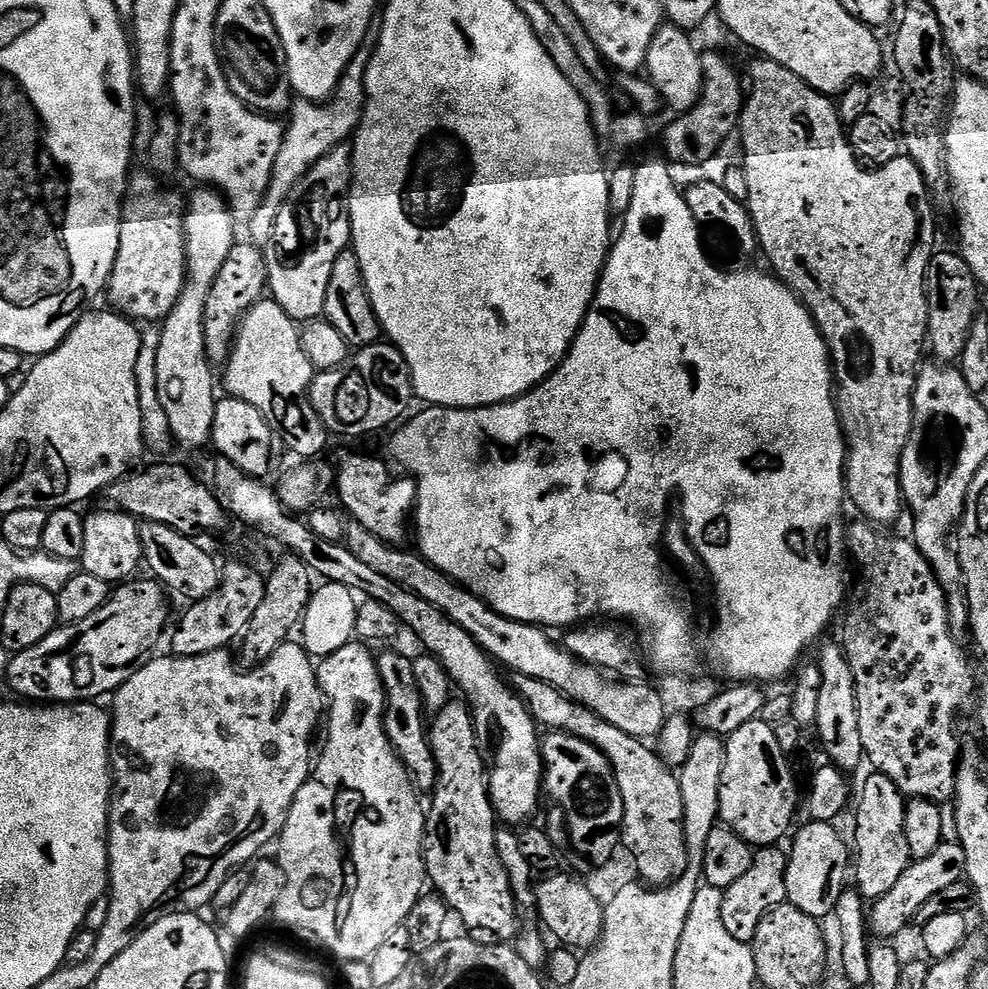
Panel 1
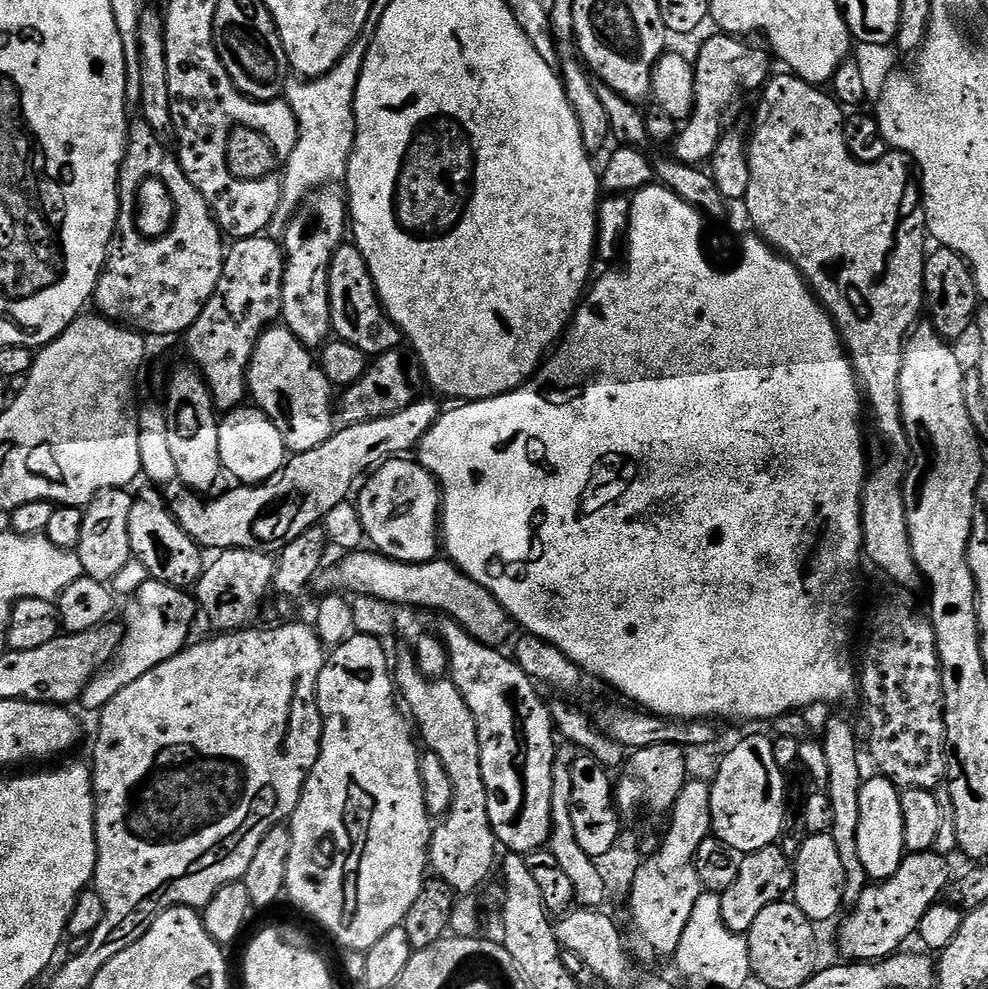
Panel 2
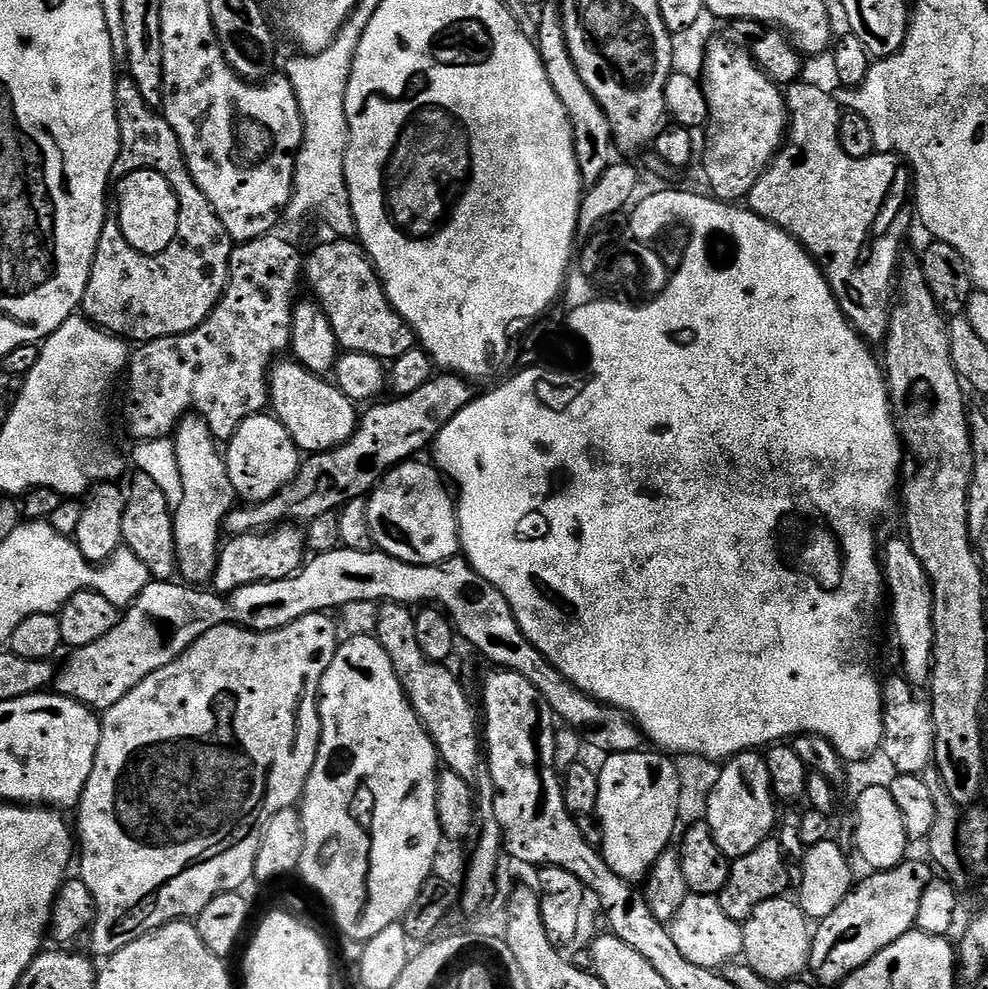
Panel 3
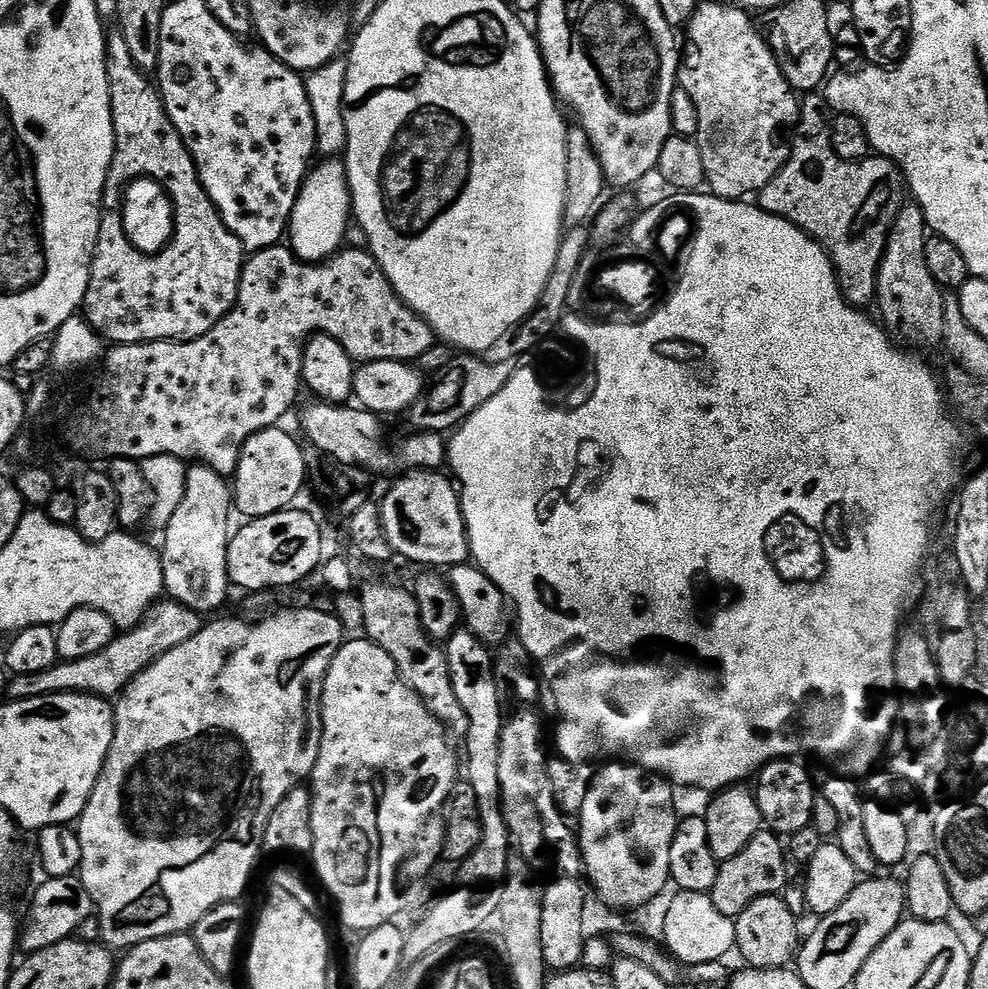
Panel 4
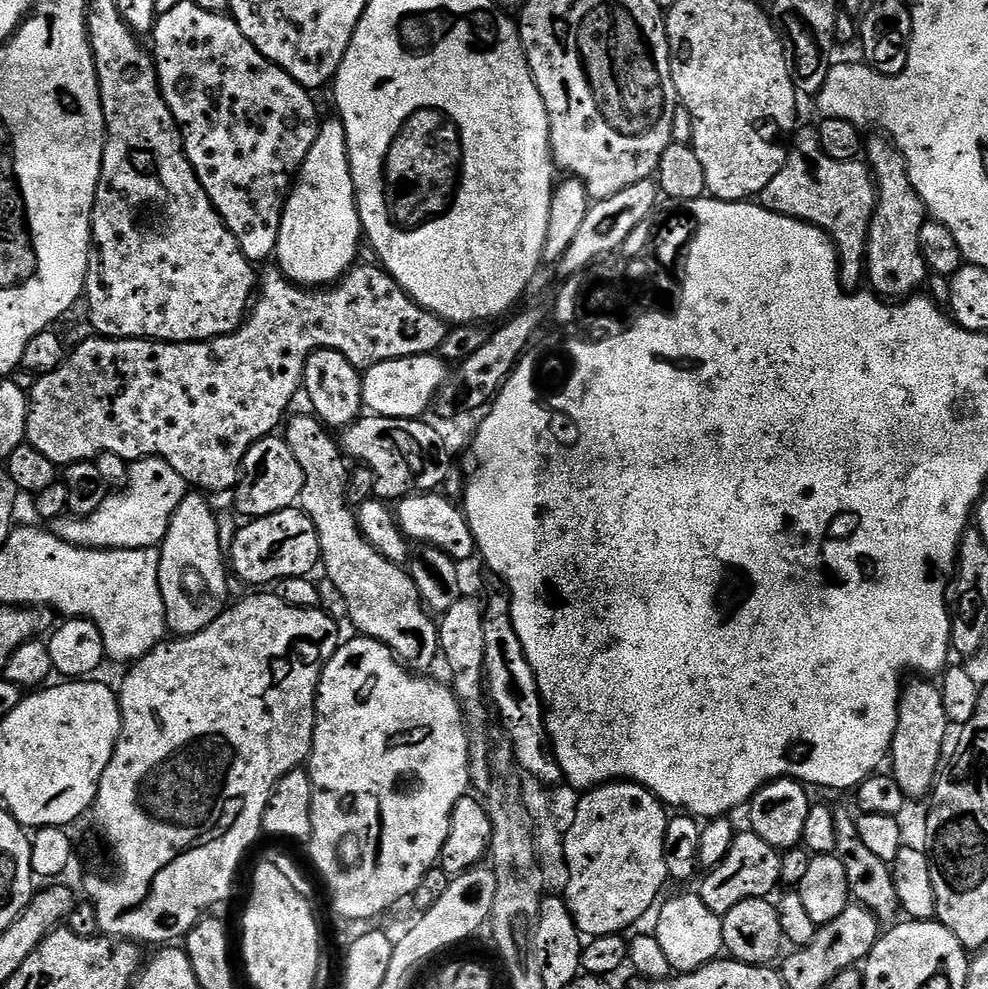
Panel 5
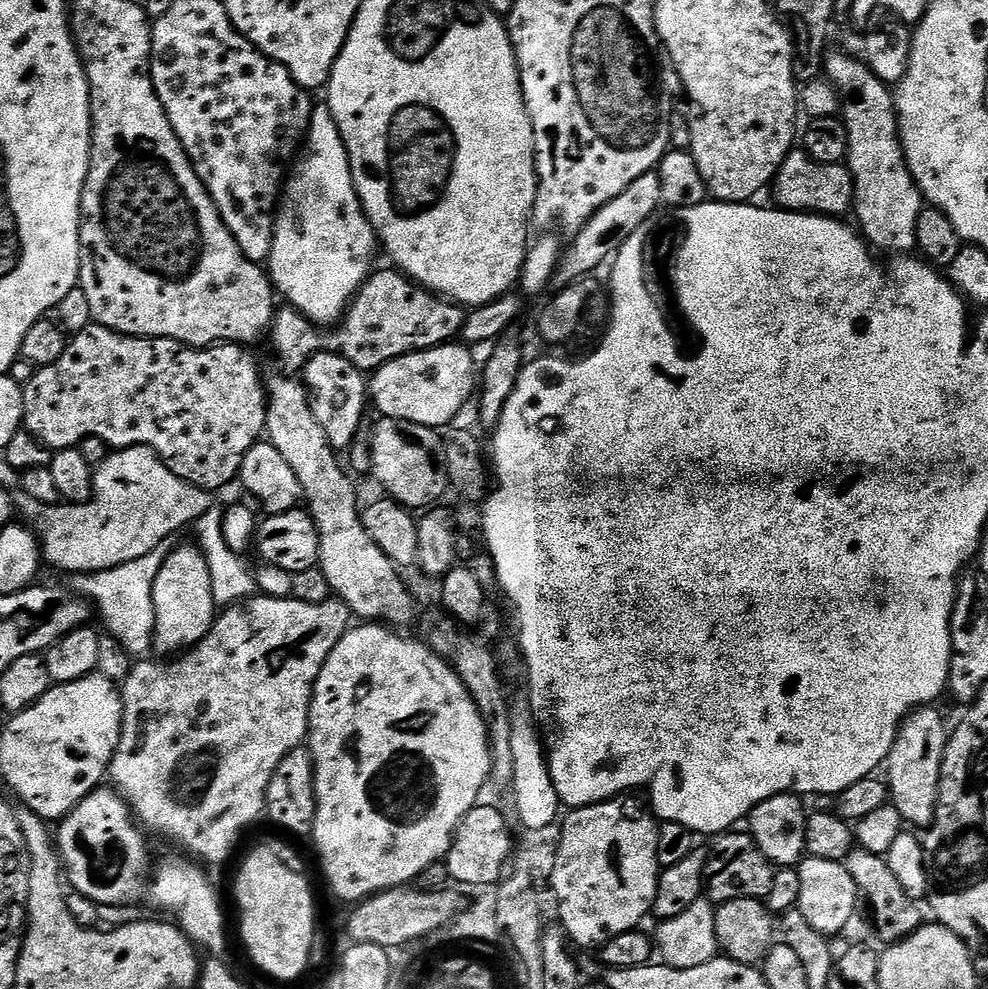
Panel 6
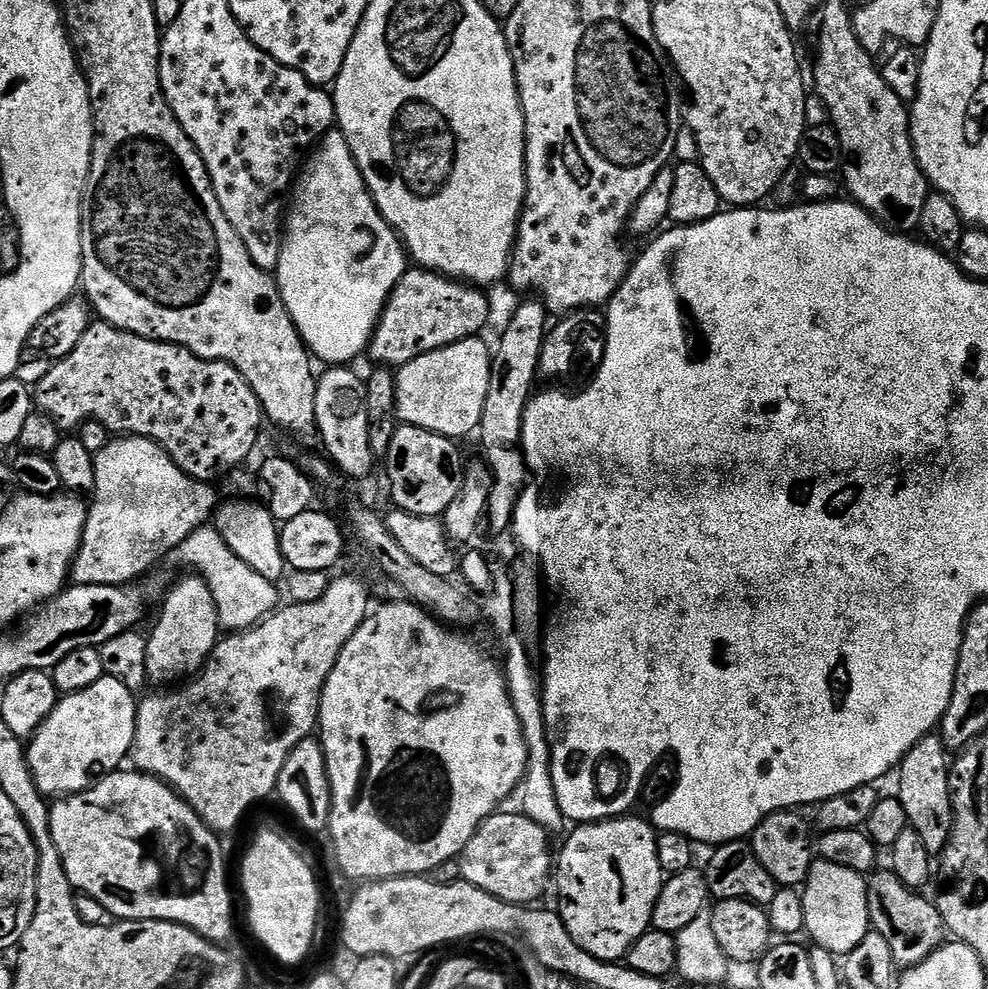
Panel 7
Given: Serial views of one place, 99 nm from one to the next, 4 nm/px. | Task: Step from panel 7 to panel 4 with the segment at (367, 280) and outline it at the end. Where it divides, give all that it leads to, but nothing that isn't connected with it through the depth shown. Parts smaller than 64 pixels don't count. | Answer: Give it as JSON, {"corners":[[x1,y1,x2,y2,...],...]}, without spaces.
{"corners":[[324,158,319,162,304,178,286,233,287,239,292,239,290,247,297,260,305,262,323,262,341,251,352,212,352,193,348,190,348,170,343,159]]}

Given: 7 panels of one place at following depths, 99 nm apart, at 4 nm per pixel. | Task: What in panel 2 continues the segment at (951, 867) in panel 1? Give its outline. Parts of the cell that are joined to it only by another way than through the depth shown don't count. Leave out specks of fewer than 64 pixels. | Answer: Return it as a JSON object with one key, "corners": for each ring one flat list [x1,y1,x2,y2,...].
{"corners":[[939,851,913,852,905,855,898,870,888,880,873,883,864,889,864,893,858,898,858,902,851,905,848,917,843,917,844,925,840,928,840,952,845,961,848,962,883,962,889,956,899,953,905,947,908,939,917,935,922,914,931,904,937,903,945,895,950,883,948,876,948,860,939,856]]}

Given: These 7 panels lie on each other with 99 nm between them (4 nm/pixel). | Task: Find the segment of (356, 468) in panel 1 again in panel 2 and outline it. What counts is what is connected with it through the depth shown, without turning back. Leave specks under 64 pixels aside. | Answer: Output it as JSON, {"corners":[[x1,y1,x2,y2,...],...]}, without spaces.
{"corners":[[412,458,385,460,363,481,358,507,367,543,382,556,403,564,425,564,437,559,442,548,442,493,436,478]]}

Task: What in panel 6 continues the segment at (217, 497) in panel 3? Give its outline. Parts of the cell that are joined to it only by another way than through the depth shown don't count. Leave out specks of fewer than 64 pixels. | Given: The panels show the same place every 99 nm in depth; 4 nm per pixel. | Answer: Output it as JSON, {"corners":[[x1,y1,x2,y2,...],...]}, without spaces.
{"corners":[[178,546,166,558,154,582,154,610,156,633,152,639,152,646,157,657,168,658,173,654,183,653,194,648,202,638,206,638,217,618,218,605,215,602,214,591,211,590,210,566,207,565,207,559,199,547]]}

